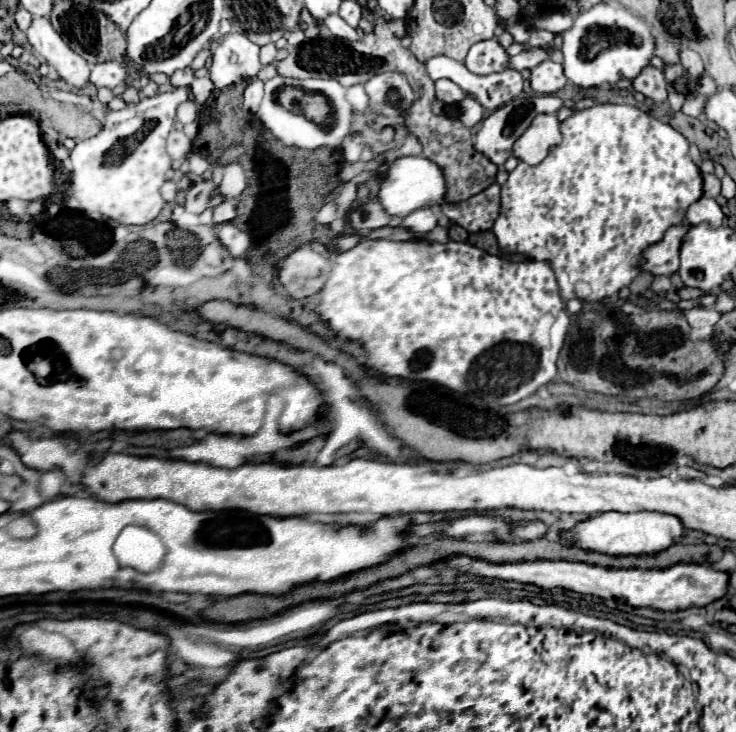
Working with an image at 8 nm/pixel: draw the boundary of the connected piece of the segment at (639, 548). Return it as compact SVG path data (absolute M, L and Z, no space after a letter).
M606 511L598 513L594 517L576 519L572 527L558 529L560 543L566 543L570 547L582 547L586 551L598 551L606 555L654 555L660 553L672 545L676 545L678 539L684 537L684 525L674 515L664 513L618 513L618 511Z

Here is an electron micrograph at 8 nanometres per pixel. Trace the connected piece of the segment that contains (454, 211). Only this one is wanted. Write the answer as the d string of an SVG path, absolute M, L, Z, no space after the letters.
M494 183L482 193L458 201L458 203L446 203L442 207L442 213L456 225L464 227L468 233L476 231L488 231L492 229L498 213L500 213L500 185Z

